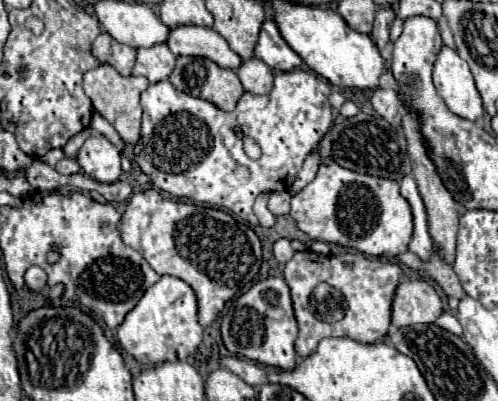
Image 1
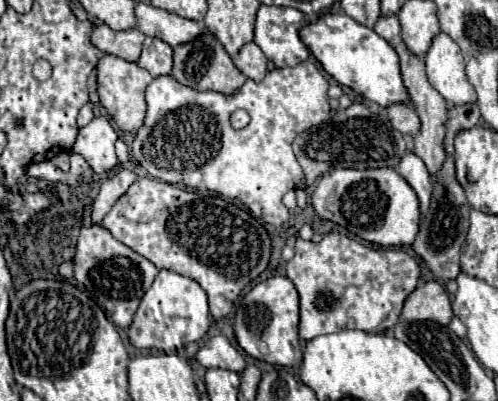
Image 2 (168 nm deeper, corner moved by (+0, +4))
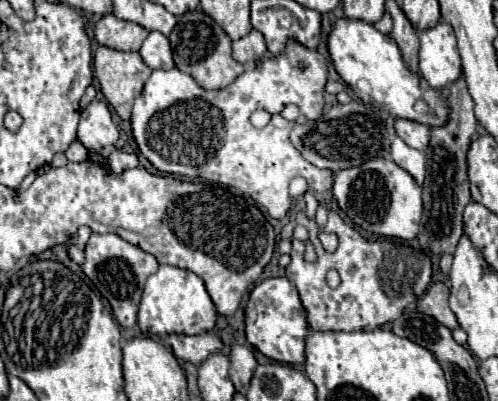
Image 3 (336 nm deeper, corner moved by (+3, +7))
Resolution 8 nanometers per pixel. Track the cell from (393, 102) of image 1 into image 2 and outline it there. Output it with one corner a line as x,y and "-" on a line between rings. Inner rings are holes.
392,103
388,109
388,119
392,127
396,127
402,135
414,135
420,129
420,121
416,111
408,103

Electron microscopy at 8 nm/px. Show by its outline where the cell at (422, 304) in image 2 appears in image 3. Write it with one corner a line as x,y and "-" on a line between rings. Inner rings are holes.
437,282
427,288
423,298
417,302
417,310
433,316
435,320
439,320
443,326
447,326
451,330
455,330
459,326
453,310
449,308
449,288
443,282

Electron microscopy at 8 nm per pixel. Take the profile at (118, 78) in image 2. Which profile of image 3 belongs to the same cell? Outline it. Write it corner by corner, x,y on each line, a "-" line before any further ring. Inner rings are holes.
99,46
95,50
95,64
93,66
95,66
95,76
99,78
103,96
115,108
115,112
119,114
121,120
129,120
133,100
141,92
145,80
151,76
151,68
143,62
139,52
119,52
119,50
113,50
113,48
107,48
107,46

